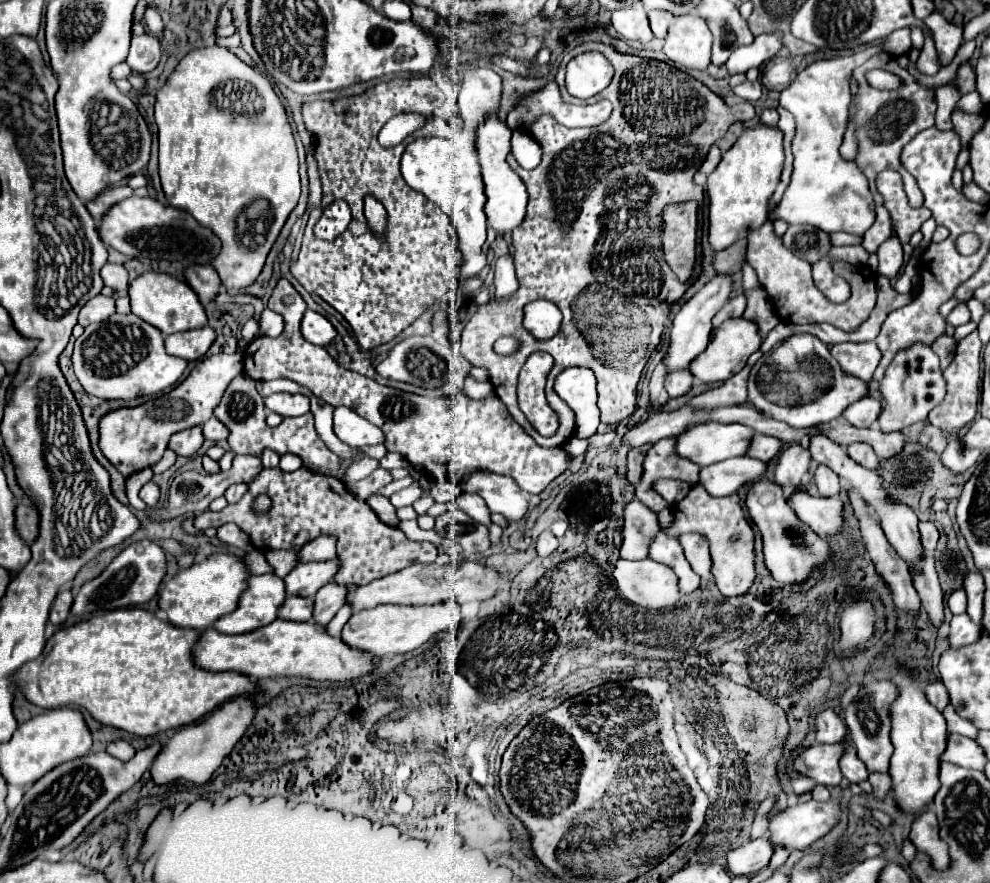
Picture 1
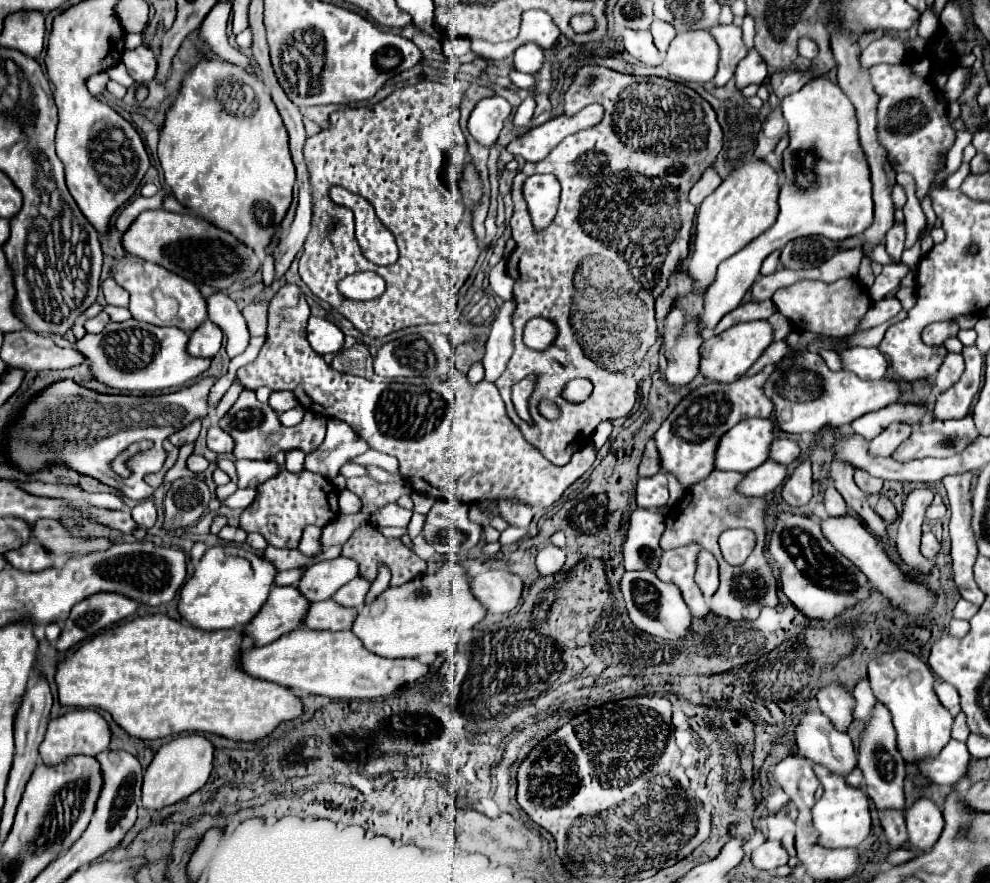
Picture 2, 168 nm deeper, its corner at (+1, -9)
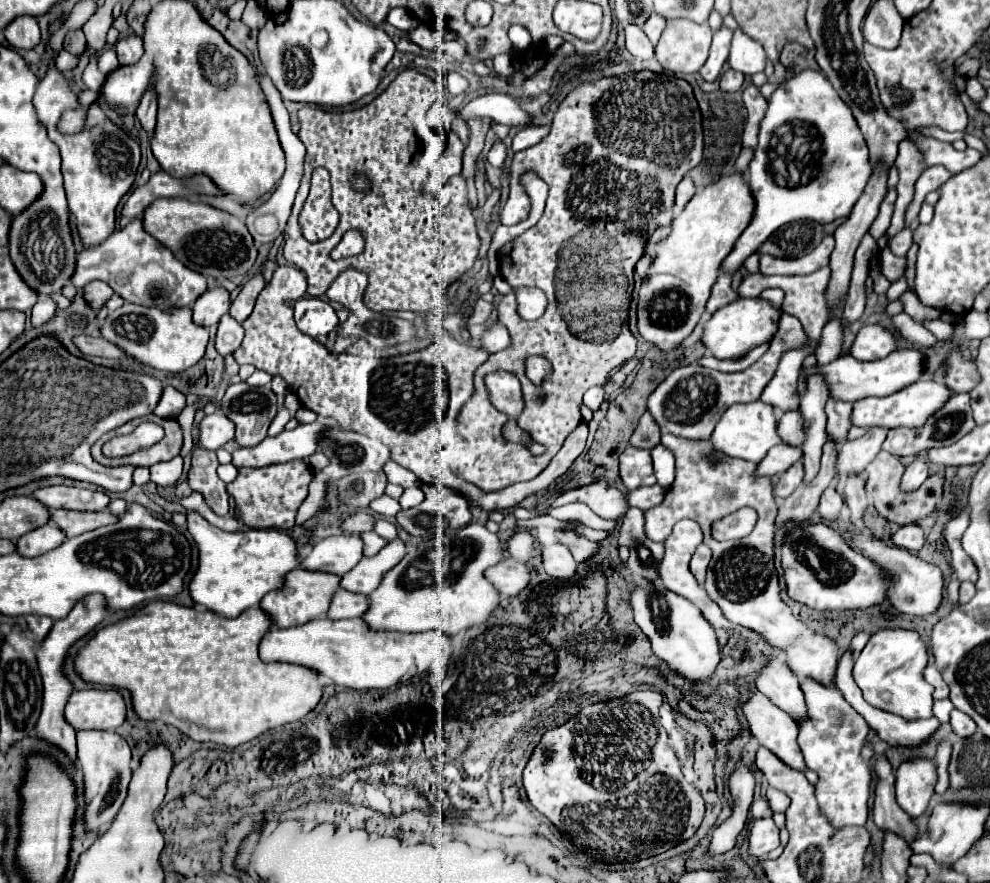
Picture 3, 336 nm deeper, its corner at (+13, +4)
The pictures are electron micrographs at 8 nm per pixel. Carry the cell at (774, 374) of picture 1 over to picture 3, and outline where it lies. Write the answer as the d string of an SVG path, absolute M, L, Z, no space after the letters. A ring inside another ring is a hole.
M899 349L899 351L893 351L885 359L877 359L877 361L869 361L869 363L857 363L851 355L839 355L833 363L813 365L809 369L801 369L799 381L797 381L799 395L807 393L807 381L811 375L823 375L827 389L829 389L829 397L837 399L837 401L853 403L853 401L859 401L865 397L885 397L885 395L891 395L891 393L915 383L917 379L921 379L923 353L917 349Z

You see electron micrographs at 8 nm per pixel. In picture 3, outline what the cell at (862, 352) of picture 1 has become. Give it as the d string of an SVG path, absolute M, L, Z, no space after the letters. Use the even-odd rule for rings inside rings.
M881 325L861 327L855 341L851 343L849 355L857 361L883 359L895 351L895 335Z

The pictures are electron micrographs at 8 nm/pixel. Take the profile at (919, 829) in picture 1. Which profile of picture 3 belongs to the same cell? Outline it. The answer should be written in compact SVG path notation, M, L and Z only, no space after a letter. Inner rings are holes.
M929 759L905 761L899 765L895 775L897 775L895 791L899 807L913 819L921 817L929 807L929 799L937 783L935 763Z

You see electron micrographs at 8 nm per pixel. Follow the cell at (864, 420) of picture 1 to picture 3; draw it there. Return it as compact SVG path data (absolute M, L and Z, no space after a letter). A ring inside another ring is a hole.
M925 379L925 381L915 381L913 385L887 395L887 397L867 397L861 401L853 403L853 413L851 413L851 423L857 427L919 427L921 423L925 423L925 419L929 415L933 415L933 411L937 411L937 407L941 407L941 403L945 403L945 399L949 399L951 391L943 385L937 383L933 379Z

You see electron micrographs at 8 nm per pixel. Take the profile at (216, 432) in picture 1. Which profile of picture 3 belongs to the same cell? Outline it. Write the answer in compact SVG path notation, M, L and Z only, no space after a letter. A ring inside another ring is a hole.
M213 413L213 415L207 415L201 423L199 423L199 443L205 447L205 449L211 449L211 451L217 451L219 447L223 447L227 441L233 439L235 431L233 431L233 423L223 415L223 413Z

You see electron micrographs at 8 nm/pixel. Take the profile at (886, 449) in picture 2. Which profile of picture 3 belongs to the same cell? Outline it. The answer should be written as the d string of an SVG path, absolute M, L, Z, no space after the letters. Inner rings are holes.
M869 427L863 437L843 443L839 451L839 459L837 459L839 475L845 477L849 473L865 471L869 461L873 461L875 455L881 451L885 437L887 437L885 427Z

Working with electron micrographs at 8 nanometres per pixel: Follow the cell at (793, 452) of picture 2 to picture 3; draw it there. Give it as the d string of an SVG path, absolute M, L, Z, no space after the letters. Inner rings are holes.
M787 411L777 421L777 433L783 443L799 447L803 443L803 431L801 431L801 415L795 411Z

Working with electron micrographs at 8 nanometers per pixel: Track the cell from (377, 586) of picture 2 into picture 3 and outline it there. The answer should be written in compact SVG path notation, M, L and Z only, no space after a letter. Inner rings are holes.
M369 531L365 535L361 535L361 541L363 541L363 547L365 547L365 557L373 557L375 553L379 553L379 549L387 543L385 539L381 539L377 533Z

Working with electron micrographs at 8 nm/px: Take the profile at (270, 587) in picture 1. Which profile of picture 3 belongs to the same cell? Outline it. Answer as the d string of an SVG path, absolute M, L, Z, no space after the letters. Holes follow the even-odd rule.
M293 569L283 577L283 585L279 589L269 591L259 603L261 611L267 613L267 617L273 621L275 627L293 627L307 623L311 619L325 617L325 611L329 607L329 599L333 591L339 589L339 575L329 573L317 573L317 571L305 571L305 569Z

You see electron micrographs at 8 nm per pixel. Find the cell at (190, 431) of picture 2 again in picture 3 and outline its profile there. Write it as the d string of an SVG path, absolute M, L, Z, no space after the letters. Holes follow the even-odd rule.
M165 385L161 401L159 401L159 405L155 407L153 413L161 419L177 419L183 409L185 409L185 395L179 393L177 389Z

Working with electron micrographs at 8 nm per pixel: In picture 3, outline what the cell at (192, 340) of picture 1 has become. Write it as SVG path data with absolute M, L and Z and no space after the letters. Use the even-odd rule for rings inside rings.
M225 289L205 291L193 305L193 323L201 327L211 327L219 323L221 315L229 311L229 293Z

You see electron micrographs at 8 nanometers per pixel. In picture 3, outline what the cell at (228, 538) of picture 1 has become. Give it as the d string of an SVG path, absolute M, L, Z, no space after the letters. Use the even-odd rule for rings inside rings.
M197 447L187 473L187 481L193 491L203 493L213 513L223 517L229 513L229 493L225 489L225 483L217 477L217 465L219 463L213 451Z

